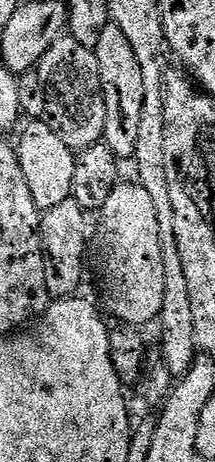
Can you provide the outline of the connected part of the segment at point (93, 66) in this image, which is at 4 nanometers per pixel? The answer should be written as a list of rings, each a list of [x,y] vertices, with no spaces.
[[[63,35],[44,53],[36,70],[48,107],[44,120],[56,131],[64,145],[75,153],[99,144],[106,134],[107,107],[104,102],[100,69],[93,50]]]

